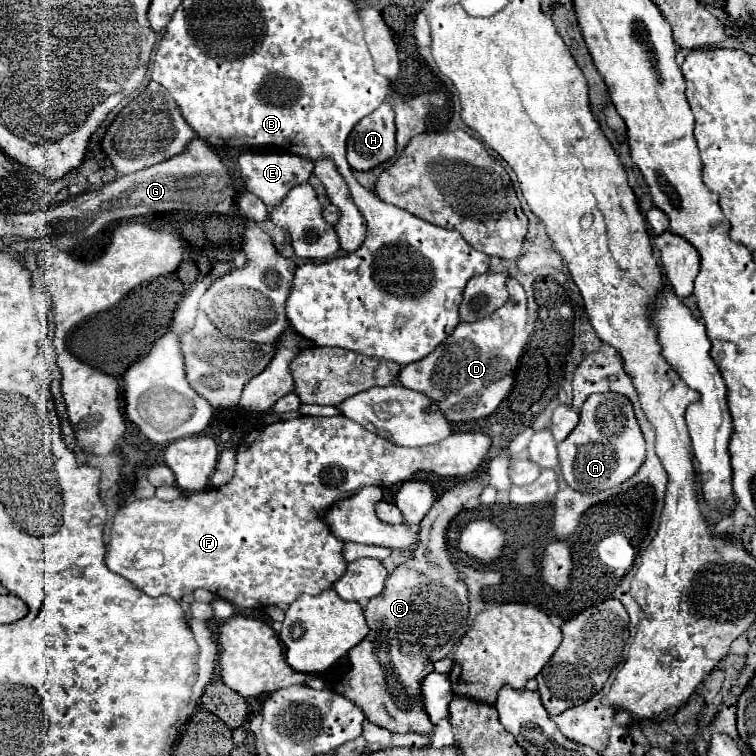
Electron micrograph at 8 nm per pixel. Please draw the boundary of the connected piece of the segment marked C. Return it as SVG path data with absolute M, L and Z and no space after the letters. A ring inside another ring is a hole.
M480 472L476 478L446 490L420 522L416 554L386 578L384 592L364 608L370 632L348 652L352 668L336 690L360 706L372 724L394 734L428 734L436 728L424 712L420 684L424 676L434 672L434 658L450 656L456 638L460 640L468 632L470 606L468 588L448 556L446 530L464 506L478 502L488 484L490 476Z

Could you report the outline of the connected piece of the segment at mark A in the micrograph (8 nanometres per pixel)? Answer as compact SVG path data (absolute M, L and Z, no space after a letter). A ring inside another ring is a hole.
M614 392L592 394L580 410L578 426L568 434L564 442L558 444L564 482L570 488L586 494L610 490L630 480L644 464L644 452L646 444L634 418L632 404L628 398Z

